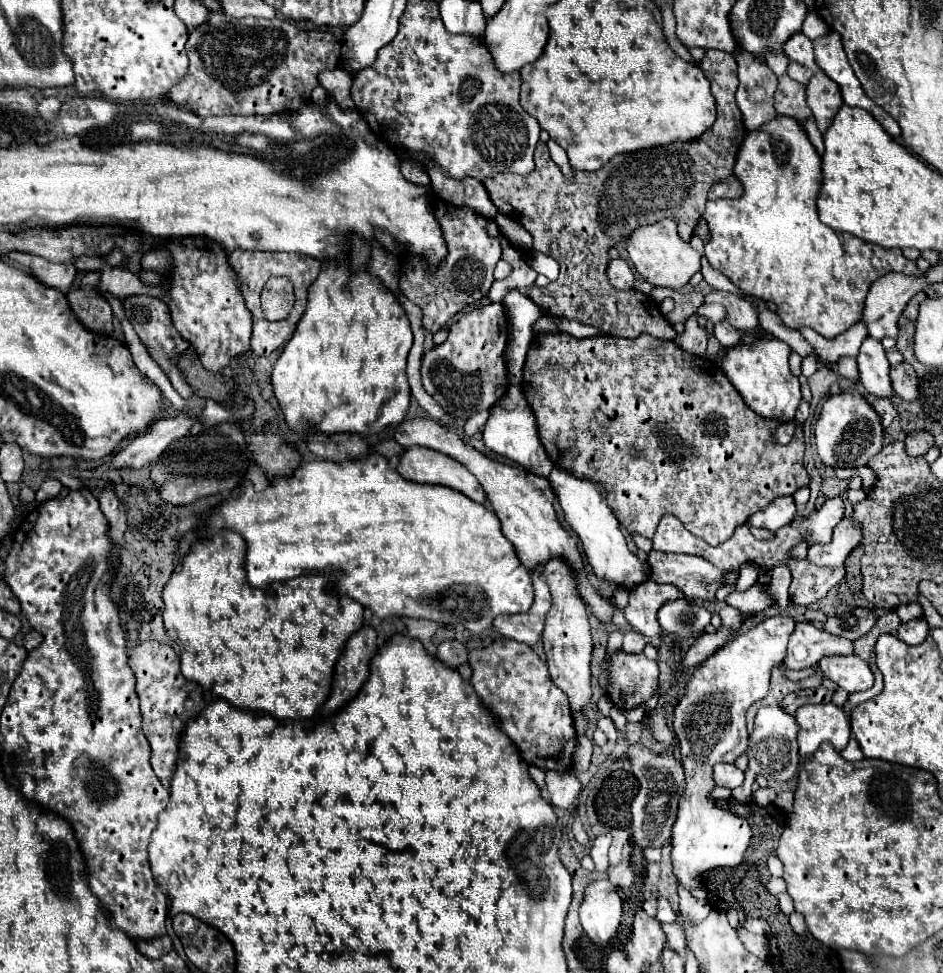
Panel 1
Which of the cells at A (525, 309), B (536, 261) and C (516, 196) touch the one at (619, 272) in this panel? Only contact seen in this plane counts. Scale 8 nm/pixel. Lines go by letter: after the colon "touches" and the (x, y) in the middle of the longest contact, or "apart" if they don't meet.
A: apart
B: apart
C: touches (610, 282)

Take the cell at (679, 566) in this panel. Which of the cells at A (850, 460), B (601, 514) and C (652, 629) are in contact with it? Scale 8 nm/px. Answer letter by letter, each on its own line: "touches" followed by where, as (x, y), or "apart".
A: apart
B: touches (648, 569)
C: touches (667, 584)

